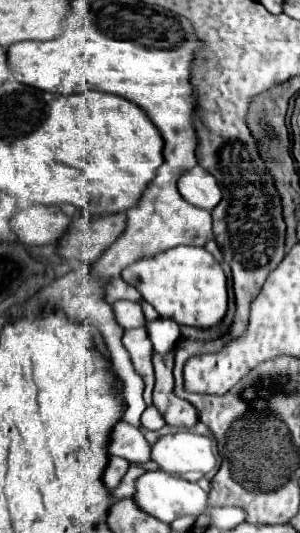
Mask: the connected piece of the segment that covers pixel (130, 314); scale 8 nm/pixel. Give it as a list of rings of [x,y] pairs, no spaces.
[[[118,300],[116,304],[112,304],[112,312],[122,330],[134,330],[134,328],[140,328],[146,324],[140,304],[134,304],[128,300]]]

